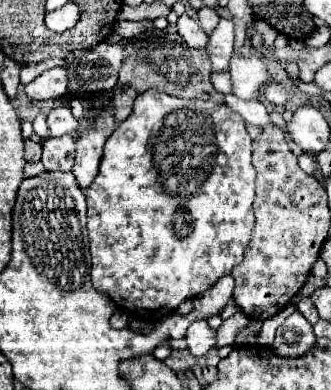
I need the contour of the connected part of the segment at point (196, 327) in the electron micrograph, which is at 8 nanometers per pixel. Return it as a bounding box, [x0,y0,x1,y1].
[184,321,216,357]

